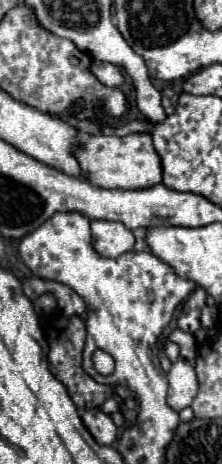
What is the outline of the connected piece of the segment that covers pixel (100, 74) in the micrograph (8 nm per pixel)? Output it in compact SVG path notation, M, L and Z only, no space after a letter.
M94 62L92 64L92 74L106 86L120 86L124 82L124 76L118 66L106 64L106 62Z

